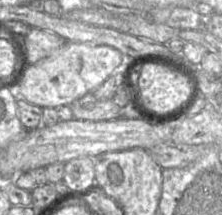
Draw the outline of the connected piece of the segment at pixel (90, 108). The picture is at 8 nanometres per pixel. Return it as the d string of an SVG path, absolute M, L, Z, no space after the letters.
M93 92L74 100L69 106L73 119L107 121L120 118L120 108L113 99L98 100Z

